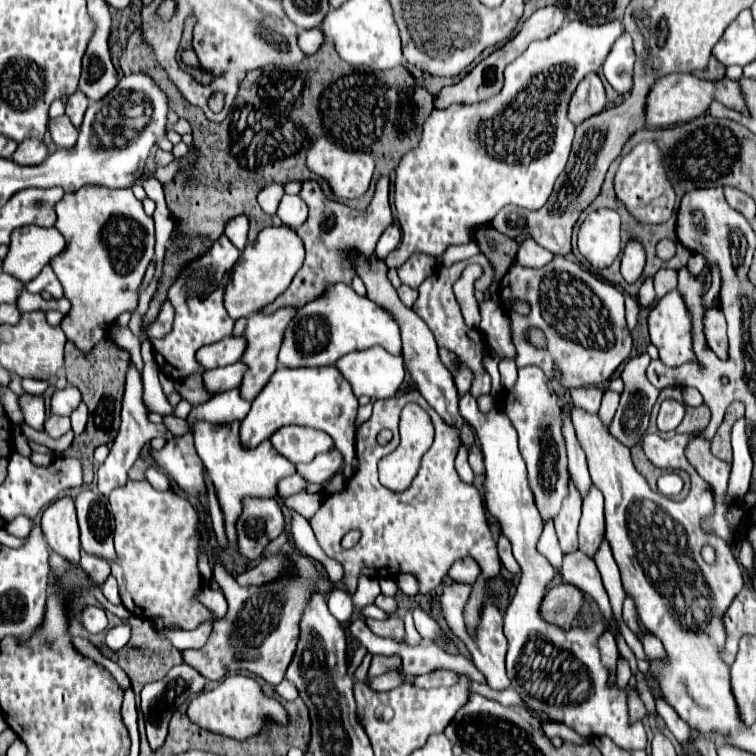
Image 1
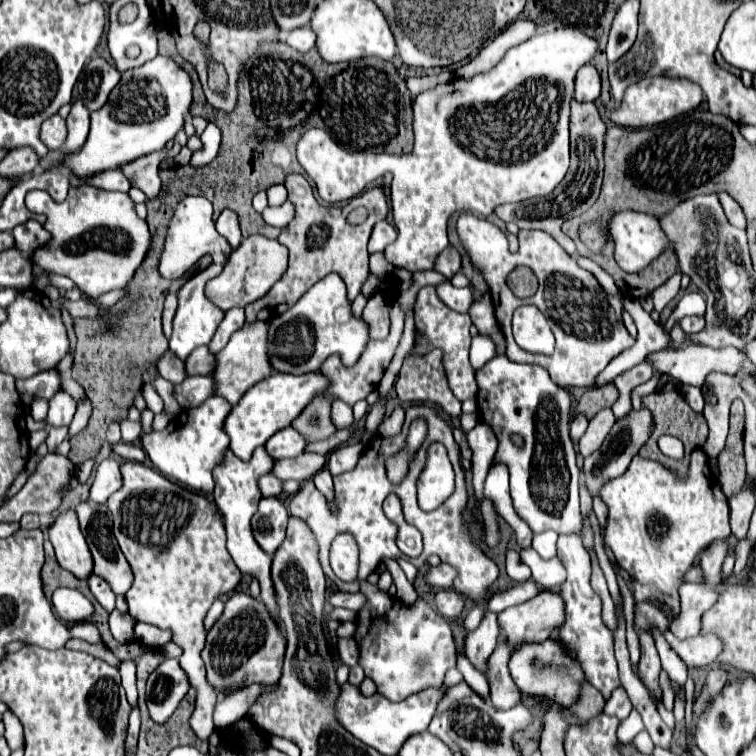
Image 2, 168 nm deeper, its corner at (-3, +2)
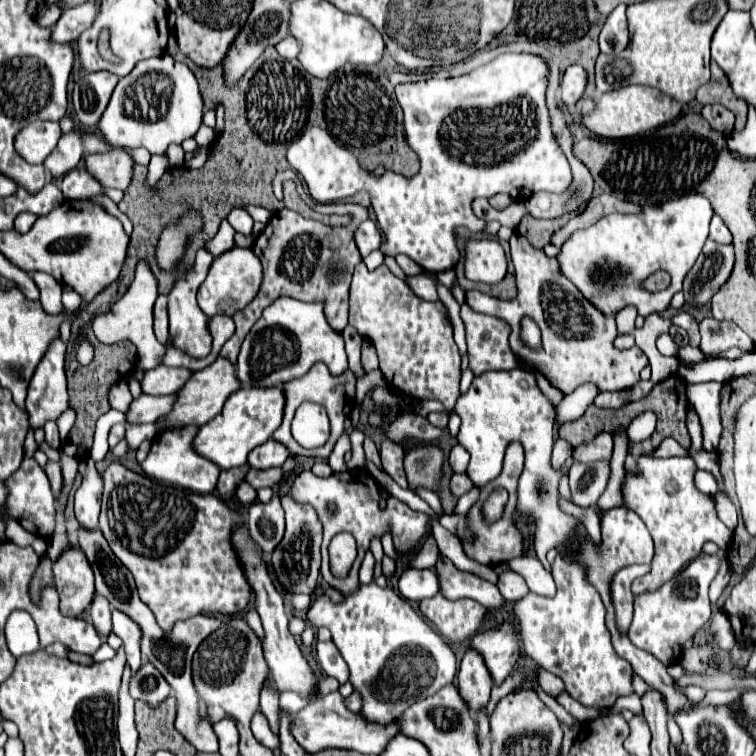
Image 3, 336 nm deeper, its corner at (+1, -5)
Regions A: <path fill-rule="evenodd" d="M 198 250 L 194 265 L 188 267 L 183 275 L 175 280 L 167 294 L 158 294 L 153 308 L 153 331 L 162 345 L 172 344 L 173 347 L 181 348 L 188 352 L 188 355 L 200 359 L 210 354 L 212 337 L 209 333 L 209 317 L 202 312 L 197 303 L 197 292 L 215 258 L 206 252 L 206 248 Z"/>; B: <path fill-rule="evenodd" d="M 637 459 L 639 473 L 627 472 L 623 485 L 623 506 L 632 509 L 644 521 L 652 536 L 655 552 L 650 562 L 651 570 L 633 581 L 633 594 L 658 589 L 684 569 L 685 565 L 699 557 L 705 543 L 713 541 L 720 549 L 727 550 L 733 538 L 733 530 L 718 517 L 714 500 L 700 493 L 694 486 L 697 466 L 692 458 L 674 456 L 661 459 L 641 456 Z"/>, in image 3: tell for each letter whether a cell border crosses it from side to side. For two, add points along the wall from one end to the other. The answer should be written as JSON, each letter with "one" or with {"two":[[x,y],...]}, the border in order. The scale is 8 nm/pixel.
{"A":{"two":[[167,294],[166,311],[168,316],[169,343]]},"B":"one"}

